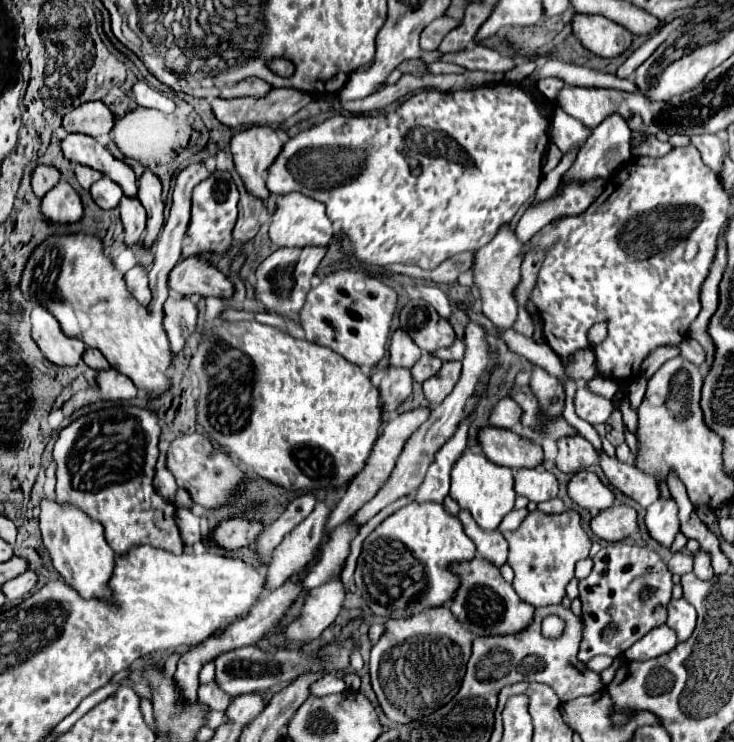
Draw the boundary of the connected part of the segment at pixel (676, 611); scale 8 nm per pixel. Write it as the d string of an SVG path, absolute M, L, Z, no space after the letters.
M671 598L667 606L667 614L669 614L667 626L671 626L677 632L679 642L685 642L695 628L695 620L697 620L695 608L685 598L677 598L677 600Z

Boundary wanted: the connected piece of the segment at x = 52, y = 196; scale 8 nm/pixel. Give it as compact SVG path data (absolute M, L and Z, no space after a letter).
M63 180L53 190L49 190L49 194L45 194L45 198L41 202L41 210L43 210L45 218L49 218L51 222L57 222L57 224L77 222L83 214L79 194L71 188L71 184L67 184Z

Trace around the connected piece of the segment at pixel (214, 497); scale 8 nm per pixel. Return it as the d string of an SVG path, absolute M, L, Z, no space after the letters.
M197 432L179 436L171 442L167 450L167 468L175 476L177 484L191 494L193 502L201 504L203 508L217 508L225 504L227 494L233 492L237 484L247 476L243 466L233 464L231 458L223 450L213 448L213 444Z

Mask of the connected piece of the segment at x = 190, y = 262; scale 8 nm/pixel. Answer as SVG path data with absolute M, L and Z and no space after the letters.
M201 258L181 260L169 274L169 288L183 296L199 294L203 298L231 298L235 294L233 280Z

